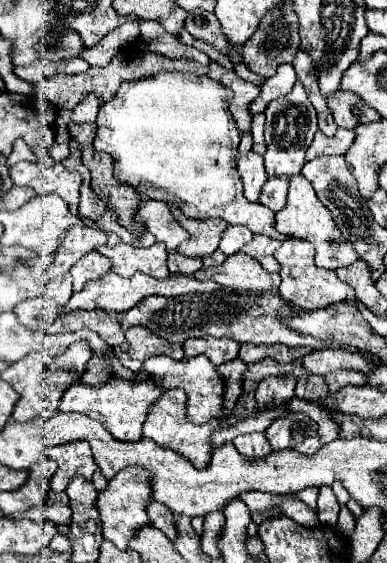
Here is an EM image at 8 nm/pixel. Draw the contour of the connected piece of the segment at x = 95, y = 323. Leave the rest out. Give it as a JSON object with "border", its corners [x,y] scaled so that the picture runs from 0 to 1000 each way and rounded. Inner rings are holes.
{"border":[[[258,547],[248,551],[196,551],[181,558],[160,558],[145,572],[150,590],[181,590],[181,586],[207,586],[227,583],[243,586],[284,618],[326,611],[320,586],[310,583],[310,572],[295,554],[269,554]]]}

